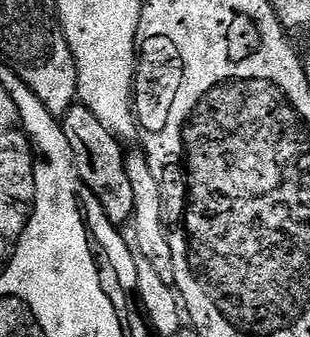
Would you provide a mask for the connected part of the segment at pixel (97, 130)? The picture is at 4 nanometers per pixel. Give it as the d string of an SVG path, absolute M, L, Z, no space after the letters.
M75 103L60 119L60 124L68 139L68 147L72 147L70 158L74 160L74 166L80 179L92 190L94 198L98 200L104 215L108 215L110 222L119 227L125 226L125 221L127 224L133 218L134 204L132 203L132 183L128 179L126 170L126 153L123 142L114 137L112 131L108 131L108 127L104 127L104 123L100 123L100 119L96 119L96 115L92 115L92 111L88 111L88 107L81 103Z

